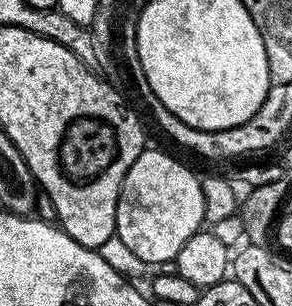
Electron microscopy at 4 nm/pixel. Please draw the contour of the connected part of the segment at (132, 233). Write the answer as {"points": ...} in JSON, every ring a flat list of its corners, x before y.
{"points":[[145,149,123,178,115,214,115,234,133,249,144,265,168,261,175,259,181,245,204,226,204,209,200,176,163,151]]}

